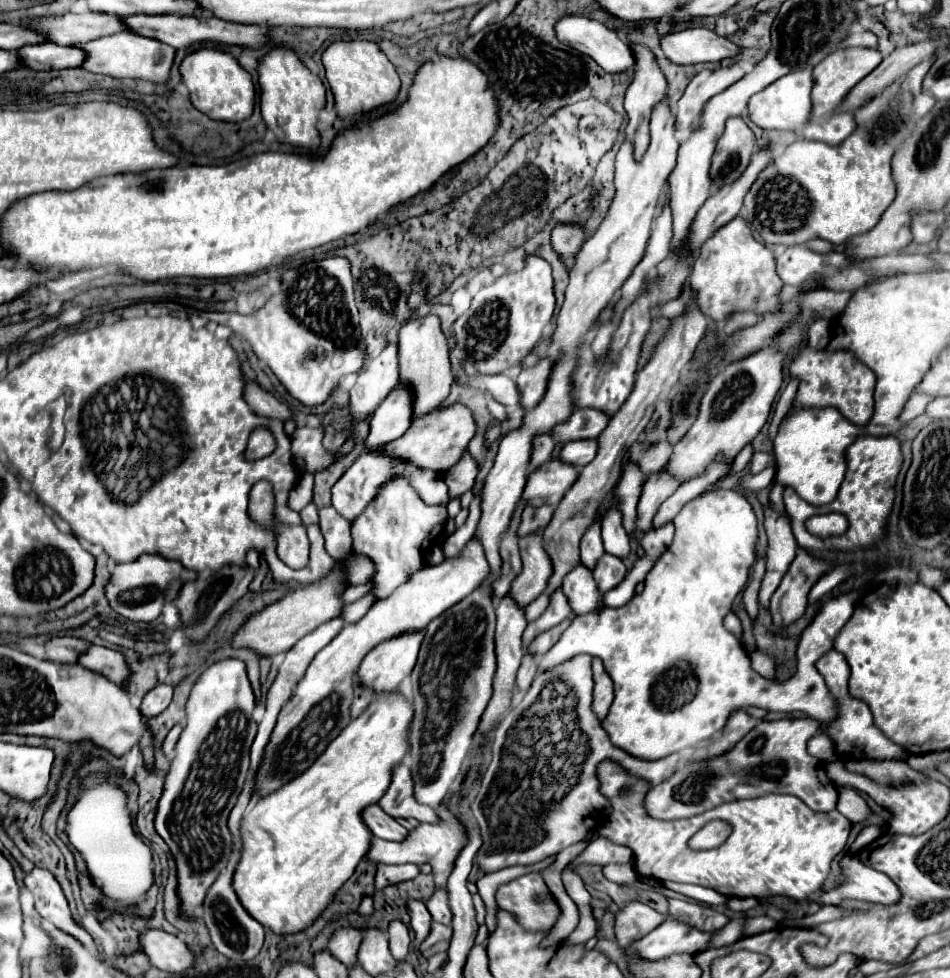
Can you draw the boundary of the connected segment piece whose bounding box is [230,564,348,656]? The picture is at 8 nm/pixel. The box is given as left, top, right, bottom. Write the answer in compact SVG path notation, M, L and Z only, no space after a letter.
M344 564L334 566L332 574L316 584L308 584L308 586L300 586L294 592L288 592L284 598L280 598L278 602L266 606L262 612L250 616L246 620L246 624L242 626L242 630L234 636L232 640L232 648L252 648L260 654L266 656L274 656L280 652L288 652L290 646L294 646L300 638L304 638L306 634L310 634L312 630L316 630L320 624L336 618L342 610L342 590L346 584L346 568Z

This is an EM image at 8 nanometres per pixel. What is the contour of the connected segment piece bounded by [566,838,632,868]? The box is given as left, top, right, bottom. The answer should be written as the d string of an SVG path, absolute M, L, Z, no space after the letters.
M596 838L594 842L590 842L586 846L586 850L576 856L572 862L568 862L566 868L574 868L578 864L612 864L612 862L630 862L632 860L632 850L628 850L628 846L622 844L614 844L608 838Z

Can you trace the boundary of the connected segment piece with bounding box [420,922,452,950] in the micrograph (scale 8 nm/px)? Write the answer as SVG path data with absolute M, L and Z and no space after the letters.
M432 924L432 930L430 930L430 936L420 944L420 950L428 950L432 948L434 944L438 942L448 942L452 936L452 928L450 926L444 926L444 924Z

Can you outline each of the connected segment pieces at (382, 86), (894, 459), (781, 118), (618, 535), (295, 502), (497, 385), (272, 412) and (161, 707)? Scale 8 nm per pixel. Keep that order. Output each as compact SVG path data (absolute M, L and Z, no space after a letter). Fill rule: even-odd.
M336 40L332 42L324 54L322 64L326 68L326 78L334 92L338 116L352 116L358 112L370 112L380 104L392 102L400 90L400 78L386 58L386 54L378 48L378 44L368 40Z
M860 436L856 442L846 450L848 470L846 478L838 490L838 496L832 504L826 506L812 506L806 504L793 488L785 487L783 500L785 509L791 518L792 532L800 546L808 550L850 550L858 546L868 546L876 542L886 524L886 516L894 502L894 482L902 466L902 452L900 452L900 440L896 436ZM830 512L842 512L846 514L850 526L842 536L830 536L830 538L818 538L818 536L802 536L802 524L806 518L814 514L830 514Z
M796 70L786 74L784 78L776 80L762 92L754 94L748 102L750 110L750 120L766 130L798 130L810 122L810 112L812 112L812 98L810 90L814 86L812 80L812 70Z
M618 510L608 512L602 522L602 542L604 550L616 558L630 556L630 538L622 528L622 516Z
M302 474L298 484L290 492L288 506L300 512L308 502L312 502L312 486L314 486L314 474Z
M466 370L466 374L480 378L484 382L484 392L490 394L496 402L504 404L506 408L512 408L512 406L520 404L520 392L518 392L516 384L508 376L504 376L504 374L482 376L478 372L468 372L468 370Z
M246 378L244 382L244 400L248 402L248 406L252 406L252 410L260 416L268 416L268 418L276 418L280 422L286 422L292 418L292 412L278 402L270 392L266 392L264 388L260 388L254 380Z
M160 684L154 690L150 690L140 704L140 714L144 714L146 720L154 718L156 714L162 714L172 700L172 686L170 684Z

